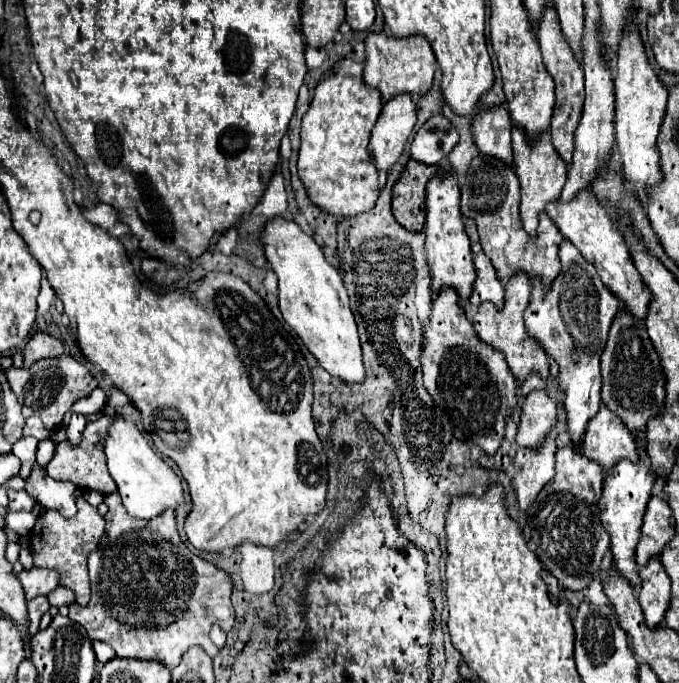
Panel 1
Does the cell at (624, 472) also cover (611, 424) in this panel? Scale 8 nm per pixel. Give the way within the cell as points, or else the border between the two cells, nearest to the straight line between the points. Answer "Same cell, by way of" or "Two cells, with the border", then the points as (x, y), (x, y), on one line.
Two cells, with the border (606, 474), (610, 473), (621, 461), (630, 461), (633, 463), (638, 463), (643, 455)

